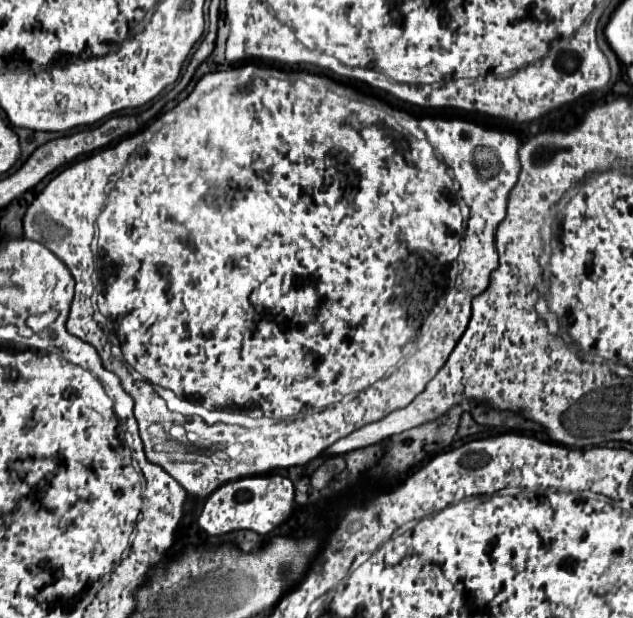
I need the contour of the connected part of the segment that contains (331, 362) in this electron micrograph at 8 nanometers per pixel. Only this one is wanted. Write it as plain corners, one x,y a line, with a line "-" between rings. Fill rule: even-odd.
249,62
249,63
246,63
246,64
245,64
245,65
242,65
242,66
238,66
238,67
232,67
232,68
230,68
230,69
228,69
228,70
222,70
222,71
215,71
215,72
211,72
211,73
208,73
208,74
206,74
206,75
204,75
204,76
203,76
203,77
202,77
202,78
200,78
200,79
199,79
199,81
198,81
198,82
197,82
197,83
196,83
196,85
195,85
195,88
194,88
194,89
193,89
193,91
192,91
192,92
191,92
191,93
190,93
190,95
189,95
189,96
188,96
188,97
187,97
187,98
186,98
186,99
184,99
184,100
183,100
183,101
181,101
181,102
180,102
180,103
178,103
178,104
177,104
177,105
176,105
176,106
175,106
175,107
174,107
174,108
173,108
173,109
172,109
172,110
170,110
170,111
167,111
167,112
166,112
166,113
164,113
164,114
161,114
161,115
160,115
160,116
159,116
159,117
157,117
157,118
156,118
156,119
155,119
155,120
154,120
154,121
153,121
153,122
152,122
152,123
151,123
151,124
150,124
150,125
149,125
149,126
147,126
147,127
146,127
146,128
144,128
144,129
143,129
143,130
142,130
142,131
140,131
140,132
138,132
138,133
137,133
137,134
135,134
135,135
132,135
132,137
126,137
126,139
122,139
122,141
120,141
120,143
118,143
118,145
116,145
116,147
108,147
108,149
100,149
100,151
96,151
96,153
92,153
92,155
88,155
88,157
86,157
86,159
82,159
82,161
76,161
76,163
72,163
72,165
70,165
70,167
66,167
66,169
64,169
64,171
62,171
62,173
58,173
58,175
56,175
56,177
54,177
54,179
52,179
52,181
50,181
50,183
48,183
48,185
46,185
46,187
44,187
44,191
42,191
42,193
40,193
40,195
38,195
38,197
36,197
36,199
34,199
34,203
32,203
32,205
30,205
30,207
28,207
28,209
26,209
26,215
24,215
24,237
26,237
26,239
32,239
32,241
38,241
38,243
42,243
42,245
44,245
44,247
48,247
48,249
50,249
50,251
52,251
52,253
54,253
54,255
56,255
56,257
58,257
58,259
60,259
60,261
62,261
62,263
64,263
64,265
66,265
66,267
68,267
68,271
70,271
70,275
72,275
72,277
74,277
74,281
76,281
76,287
74,287
74,299
72,299
72,305
70,305
70,313
68,313
68,321
66,321
66,329
68,329
68,333
70,333
70,335
74,335
74,337
80,337
80,339
82,339
82,341
86,341
86,343
90,343
90,345
94,345
94,347
96,347
96,351
98,351
98,355
100,355
100,359
102,359
102,363
104,363
104,367
106,367
106,369
108,369
108,371
112,371
112,373
116,373
116,375
118,375
118,377
120,377
120,383
122,383
122,387
124,387
124,391
126,391
126,393
130,393
130,395
132,395
132,397
134,397
134,401
136,401
136,407
134,407
134,413
136,413
136,419
138,419
138,425
140,425
140,437
142,437
142,441
144,441
144,453
146,453
146,459
148,459
148,461
150,461
150,463
156,463
156,465
160,465
160,467
162,467
162,469
164,469
164,471
166,471
166,473
168,473
168,475
172,475
172,477
174,477
174,479
176,479
176,481
178,481
178,483
180,483
180,485
182,485
182,487
184,487
184,489
186,489
186,493
188,493
188,499
186,499
186,503
184,503
184,513
194,513
194,517
198,517
198,515
200,515
200,511
202,511
202,505
204,505
204,499
206,499
206,497
208,497
208,495
210,495
210,493
212,493
212,491
214,491
214,489
216,489
216,487
220,487
220,485
222,485
222,483
226,483
226,481
232,481
232,479
242,479
242,477
252,477
252,475
264,475
264,473
268,473
268,471
272,471
272,469
288,469
288,467
294,467
294,465
304,465
304,463
308,463
308,461
312,461
312,459
314,459
314,457
318,457
318,455
320,455
320,453
322,453
322,451
324,451
324,449
326,449
326,447
328,447
328,445
330,445
330,443
334,443
334,441
338,441
338,439
342,439
342,437
346,437
346,435
348,435
348,433
352,433
352,431
356,431
356,429
360,429
360,427
364,427
364,425
366,425
366,423
374,423
374,421
378,421
378,419
382,419
382,417
386,417
386,415
388,415
388,413
392,413
392,411
396,411
396,409
402,409
402,407
406,407
406,405
408,405
408,403
412,403
412,401
414,401
414,397
416,397
416,395
418,395
418,393
422,393
422,391
424,391
424,387
426,387
426,383
428,383
428,381
430,381
430,379
432,379
432,377
434,377
434,376
435,376
435,375
436,375
436,373
438,373
438,371
440,371
440,369
442,369
442,365
444,365
444,363
446,363
446,359
448,359
448,355
450,355
450,353
452,353
452,349
454,349
454,347
456,347
456,343
458,343
458,341
460,341
460,337
462,337
462,333
464,333
464,331
466,331
466,327
468,327
468,321
470,321
470,309
472,309
472,299
474,299
474,297
478,297
478,295
480,295
480,293
484,293
484,291
486,291
486,287
488,287
488,283
490,283
490,273
492,273
492,271
494,271
494,269
496,269
496,267
498,267
498,253
496,253
496,251
494,251
494,235
496,235
496,229
498,229
498,225
500,225
500,223
502,223
502,221
504,221
504,215
506,215
506,195
508,195
508,193
510,193
510,189
512,189
512,187
514,187
514,183
516,183
516,179
518,179
518,147
520,147
520,141
518,141
518,137
516,137
516,135
512,135
512,133
508,133
508,131
500,131
500,129
488,129
488,127
482,127
482,125
476,125
476,123
470,123
470,121
465,121
465,120
464,120
464,119
459,119
459,118
458,118
458,119
442,119
442,118
430,118
430,117
429,117
429,118
422,118
422,119
418,119
418,118
416,118
416,117
414,117
414,116
413,116
413,115
410,115
410,114
405,114
405,115
407,115
407,116
405,116
405,117
404,117
404,118
401,118
401,119
399,119
399,118
398,118
398,117
399,117
399,115
398,115
398,113
407,113
407,112
405,112
405,111
402,111
402,110
399,110
399,109
397,109
397,108
393,108
393,107
391,107
391,106
390,106
390,105
388,105
388,104
385,104
385,103
382,103
382,102
380,102
380,101
378,101
378,100
377,100
377,99
376,99
376,98
373,98
373,97
368,97
368,96
363,96
363,95
361,95
361,94
359,94
359,93
358,93
358,92
357,92
357,91
355,91
355,90
354,90
354,89
352,89
352,88
350,88
350,87
348,87
348,86
345,86
345,85
343,85
343,84
340,84
340,83
336,83
336,82
333,82
333,81
332,81
332,80
331,80
331,79
328,79
328,78
326,78
326,77
322,77
322,76
319,76
319,75
314,75
314,74
309,74
309,73
304,73
304,72
298,72
298,73
294,73
294,75
293,75
293,76
292,76
292,75
291,75
291,74
290,74
290,76
288,76
288,79
275,79
275,78
274,78
274,77
275,77
275,76
276,76
276,75
275,75
275,72
277,72
277,69
274,69
274,68
272,68
272,67
266,67
266,66
260,66
260,65
257,65
257,64
255,64
255,63
252,63
252,62
-
454,187
460,187
460,189
459,189
459,190
458,190
458,191
457,191
457,192
455,192
455,193
454,193
-
96,219
98,219
98,229
100,229
100,239
98,239
98,247
100,247
100,255
98,255
98,264
97,264
97,262
96,262
96,256
97,256
97,254
96,254
96,251
95,251
95,249
94,249
94,248
92,248
92,247
91,247
91,244
90,244
90,241
92,241
92,235
94,235
94,234
95,234
95,233
96,233
96,230
97,230
97,227
95,227
95,232
94,232
94,223
96,223
-
94,269
95,269
95,271
97,271
97,270
98,270
98,273
100,273
100,281
102,281
102,295
98,295
98,311
100,311
100,313
102,313
102,315
104,315
104,317
106,317
106,319
108,319
108,321
110,321
110,325
114,325
114,327
108,327
108,329
110,329
110,333
112,333
112,335
116,335
116,339
118,339
118,343
120,343
120,347
122,347
122,355
124,355
124,359
126,359
126,363
128,363
128,365
130,365
130,367
134,367
134,369
136,369
136,371
138,371
138,373
140,373
140,375
142,375
142,377
144,377
144,379
146,379
146,381
148,381
148,383
150,383
150,385
158,385
158,387
164,387
164,389
170,389
170,391
174,391
174,393
176,393
176,395
178,395
178,397
186,397
186,399
190,399
190,401
196,401
196,403
200,403
200,405
202,405
202,407
206,407
206,409
216,409
216,411
228,411
228,409
230,409
230,411
242,411
242,413
254,413
254,411
262,411
262,415
264,415
264,417
272,417
272,419
282,419
282,421
276,421
276,423
272,423
272,425
270,425
270,427
258,427
258,429
244,429
244,427
230,427
230,425
224,425
224,423
218,423
218,425
206,425
206,423
204,423
204,421
198,421
198,419
196,419
196,421
192,421
192,423
184,423
184,421
182,421
182,417
180,417
180,415
178,415
178,413
172,413
172,411
168,411
168,409
166,409
166,403
164,403
164,399
162,399
162,397
160,397
160,395
158,395
158,393
156,393
156,391
154,391
154,389
152,389
152,387
150,387
150,385
148,385
148,383
144,383
144,381
134,381
134,379
132,379
132,377
130,377
130,373
128,373
128,369
126,369
126,367
124,367
124,365
122,365
122,363
118,363
118,361
112,361
112,359
110,359
110,343
108,343
108,337
106,337
106,335
104,335
104,331
102,331
102,329
100,329
100,325
98,325
98,323
96,323
96,321
94,321
94,319
92,319
92,313
94,313
94,307
92,307
92,301
90,301
90,297
92,297
92,295
93,295
93,294
92,294
92,291
95,291
95,290
94,290
94,285
92,285
92,273
95,273
95,272
94,272
-
152,423
160,423
160,425
162,425
162,429
164,429
164,431
162,431
162,435
152,435
152,433
150,433
150,431
146,431
146,427
148,427
148,425
152,425
-
174,425
180,425
180,427
184,427
184,431
186,431
186,433
196,433
196,435
198,435
198,437
200,437
200,439
202,439
202,441
200,441
200,443
204,443
204,447
206,447
206,449
204,449
204,447
202,447
202,445
200,445
200,447
198,447
198,445
192,445
192,443
190,443
190,441
176,441
176,439
174,439
174,437
172,437
172,435
170,435
170,429
172,429
172,427
174,427

